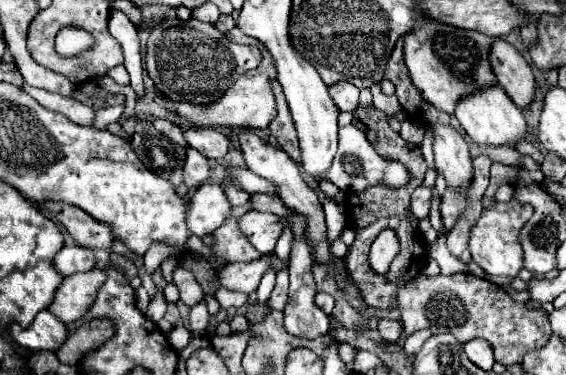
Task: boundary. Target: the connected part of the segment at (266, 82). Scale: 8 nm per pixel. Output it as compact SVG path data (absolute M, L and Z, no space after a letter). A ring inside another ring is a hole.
M261 48L261 52L263 52L263 62L259 64L259 68L255 68L255 70L251 70L251 72L245 72L245 74L231 86L231 90L229 90L227 94L223 94L215 104L209 104L209 106L191 106L191 104L177 104L177 102L173 102L173 104L177 106L177 112L179 112L183 118L189 118L191 122L195 122L197 126L225 126L225 128L247 128L247 130L263 130L263 128L267 128L267 126L273 122L273 118L277 116L277 104L275 104L275 96L273 96L273 90L271 90L273 80L277 80L277 68L275 68L275 60L273 60L271 54L267 52L267 48Z

